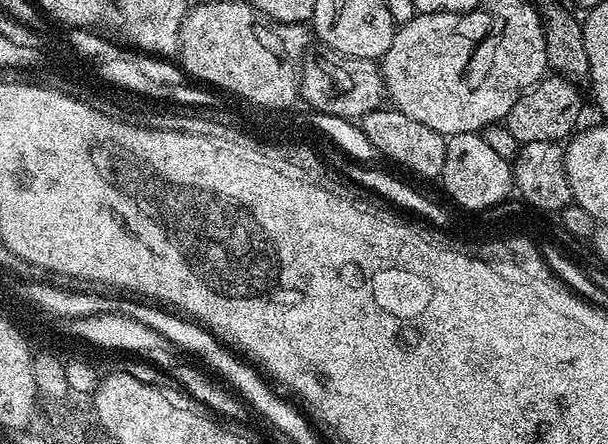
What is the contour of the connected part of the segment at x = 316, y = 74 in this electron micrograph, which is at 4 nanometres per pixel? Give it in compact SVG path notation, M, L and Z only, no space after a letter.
M335 56L332 61L332 64L320 65L317 69L305 66L301 72L299 90L305 94L309 108L354 121L383 104L386 97L384 78L375 60Z

